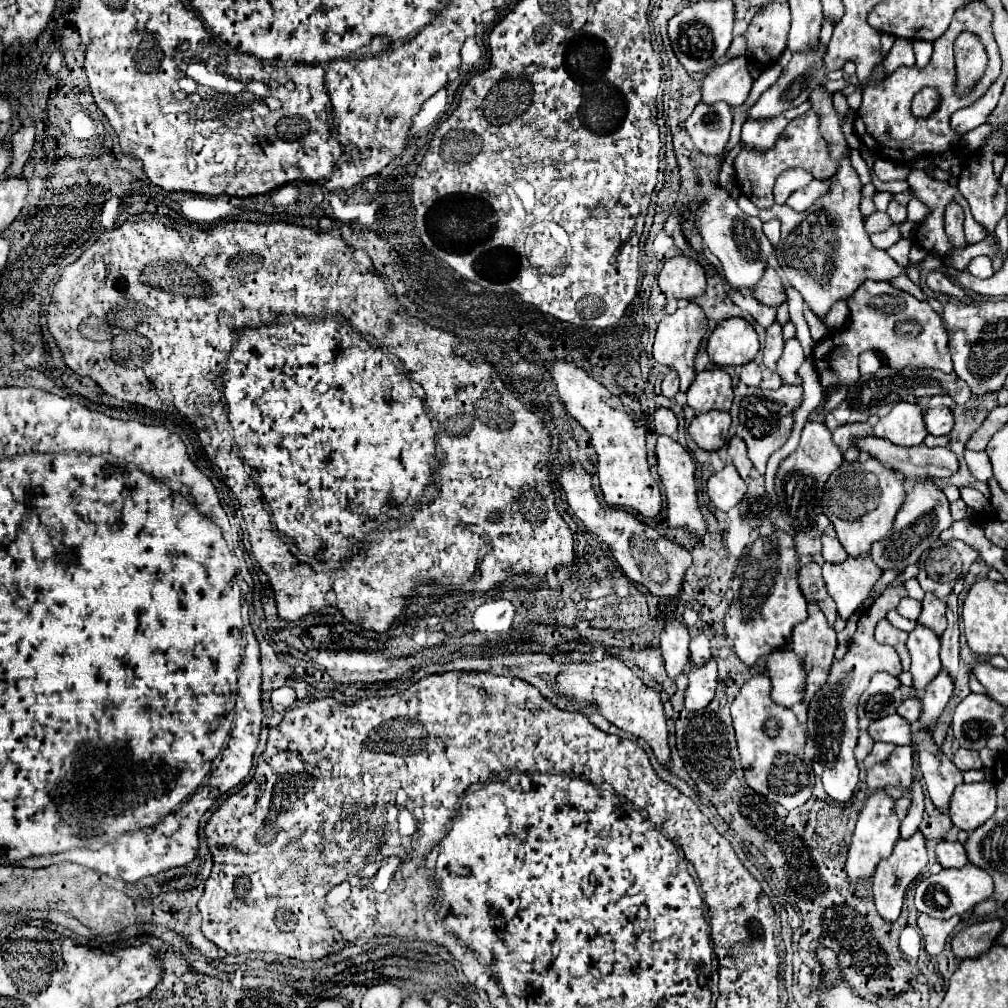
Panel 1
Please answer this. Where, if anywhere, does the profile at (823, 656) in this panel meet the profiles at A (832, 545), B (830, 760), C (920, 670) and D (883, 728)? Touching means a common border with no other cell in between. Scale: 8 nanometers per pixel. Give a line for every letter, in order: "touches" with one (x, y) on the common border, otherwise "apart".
A: apart
B: touches (822, 684)
C: apart
D: apart

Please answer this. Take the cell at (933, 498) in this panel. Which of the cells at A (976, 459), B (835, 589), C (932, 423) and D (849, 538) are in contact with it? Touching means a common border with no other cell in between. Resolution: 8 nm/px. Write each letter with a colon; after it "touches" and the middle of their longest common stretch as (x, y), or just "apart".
A: apart
B: touches (875, 563)
C: apart
D: touches (893, 523)

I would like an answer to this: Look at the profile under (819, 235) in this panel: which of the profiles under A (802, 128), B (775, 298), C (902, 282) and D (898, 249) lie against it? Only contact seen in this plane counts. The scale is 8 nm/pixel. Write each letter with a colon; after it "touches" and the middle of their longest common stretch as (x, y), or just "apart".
A: touches (826, 141)
B: touches (782, 276)
C: touches (898, 275)
D: touches (893, 259)

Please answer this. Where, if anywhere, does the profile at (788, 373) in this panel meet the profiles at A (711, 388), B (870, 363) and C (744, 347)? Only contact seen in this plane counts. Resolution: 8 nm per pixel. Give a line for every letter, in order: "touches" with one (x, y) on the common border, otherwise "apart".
A: apart
B: apart
C: apart

